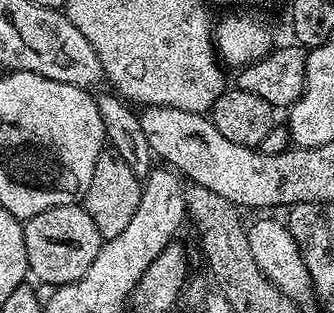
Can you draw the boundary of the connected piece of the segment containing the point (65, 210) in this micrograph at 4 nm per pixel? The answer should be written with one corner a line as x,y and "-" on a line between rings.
71,203
54,209
46,209
24,223
24,244
31,278
41,279
55,289
78,281
94,265
102,240
90,213
83,205

